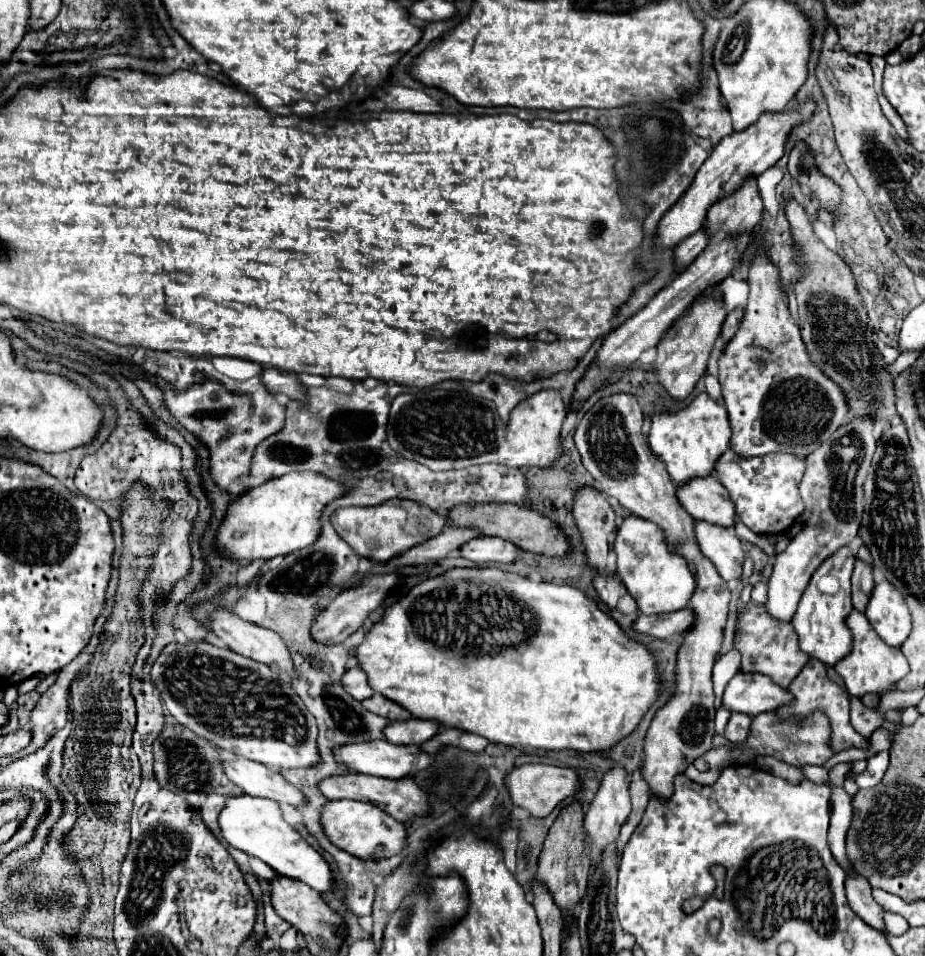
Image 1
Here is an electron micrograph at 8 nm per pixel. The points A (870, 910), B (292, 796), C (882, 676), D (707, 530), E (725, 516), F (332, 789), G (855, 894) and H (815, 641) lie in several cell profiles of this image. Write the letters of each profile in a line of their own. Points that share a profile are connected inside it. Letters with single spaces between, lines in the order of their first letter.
A G
B
C
D
E
F
H

